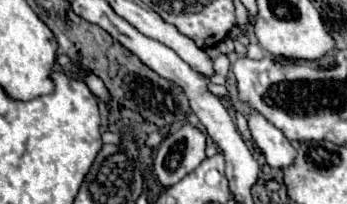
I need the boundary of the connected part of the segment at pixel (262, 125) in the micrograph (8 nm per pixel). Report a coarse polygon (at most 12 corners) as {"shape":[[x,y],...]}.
{"shape":[[258,111],[248,129],[270,167],[294,161],[296,149]]}

